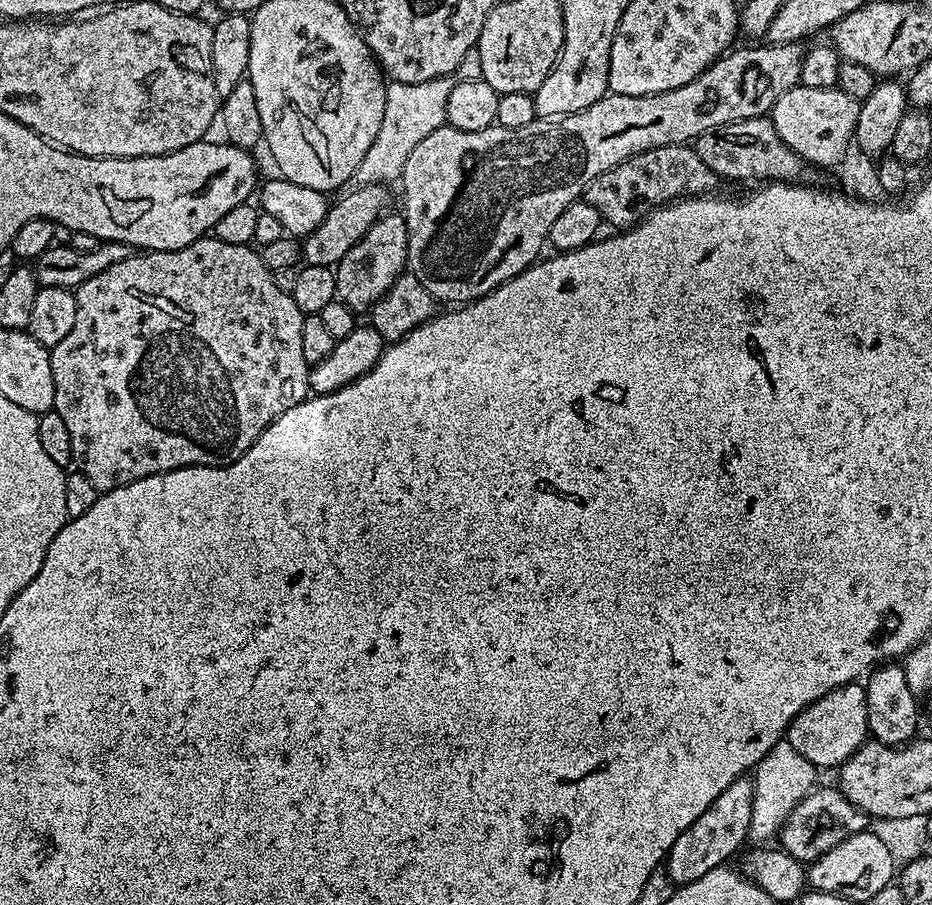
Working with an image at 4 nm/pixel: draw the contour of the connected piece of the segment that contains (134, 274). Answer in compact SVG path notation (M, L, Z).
M209 234L200 240L195 240L193 244L182 250L159 253L158 260L160 260L160 264L125 262L118 266L110 266L110 270L102 270L102 274L94 274L94 278L90 278L90 282L79 284L74 289L76 305L78 306L78 311L74 314L74 326L70 330L70 334L66 334L66 338L62 338L62 342L58 342L50 350L50 374L54 374L54 402L52 407L66 422L66 431L70 434L70 450L72 451L72 464L75 471L86 474L86 478L90 478L91 484L96 487L97 493L121 488L130 482L138 482L142 478L153 476L159 472L169 472L170 470L193 466L220 468L224 464L232 464L238 458L242 458L242 454L246 454L246 450L250 450L250 446L254 446L254 442L260 437L262 430L266 430L266 426L270 426L270 422L274 422L282 414L286 414L286 410L290 410L290 406L298 406L303 400L307 400L310 395L308 387L308 369L310 366L302 354L302 322L304 316L294 314L293 305L286 302L286 294L282 290L278 290L278 286L274 286L272 271L264 264L264 259L255 247L235 244L234 242L222 242L216 239L215 235Z

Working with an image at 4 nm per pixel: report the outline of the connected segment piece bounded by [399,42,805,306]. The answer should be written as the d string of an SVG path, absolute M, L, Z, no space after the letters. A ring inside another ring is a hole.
M769 42L757 43L757 48L740 48L736 46L731 49L727 54L715 60L705 72L698 74L698 78L694 78L690 82L686 82L686 86L678 86L678 90L666 90L662 94L646 94L645 96L631 96L630 94L605 94L598 102L594 102L590 106L586 106L586 110L581 112L575 112L569 116L558 116L555 118L535 118L530 121L526 126L521 126L518 129L508 129L499 126L493 126L486 130L474 130L473 132L467 132L466 130L458 130L451 126L445 126L434 130L434 134L426 134L426 138L422 138L422 142L418 142L418 146L414 146L414 150L410 150L410 158L406 158L406 166L404 167L404 173L400 175L399 183L404 184L404 209L402 209L402 215L406 222L406 234L408 235L408 267L407 271L414 274L414 278L418 278L418 282L422 282L422 286L426 286L426 290L431 296L438 302L446 303L448 306L463 306L471 304L473 300L482 298L487 292L493 292L498 286L502 286L510 278L514 278L518 274L522 274L526 269L532 267L533 264L537 263L541 259L542 253L540 251L546 248L548 244L548 231L550 226L554 226L554 221L557 220L558 214L562 214L562 210L566 210L566 206L570 206L576 200L583 197L584 192L588 189L588 184L594 182L594 178L598 178L598 174L606 174L606 170L610 170L614 166L618 166L622 162L626 162L634 154L642 154L646 150L654 150L658 146L670 146L671 144L688 144L689 142L695 141L697 136L712 132L715 128L721 128L727 124L733 124L734 122L742 122L743 120L749 120L750 118L758 118L759 116L768 116L772 111L774 102L778 102L778 98L782 98L782 94L786 94L786 90L797 87L800 84L800 75L802 74L802 58L804 57L805 49L801 47L799 43L792 44L772 44Z

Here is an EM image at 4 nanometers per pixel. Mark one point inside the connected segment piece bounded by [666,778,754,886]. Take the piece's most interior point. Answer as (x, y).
(715, 836)

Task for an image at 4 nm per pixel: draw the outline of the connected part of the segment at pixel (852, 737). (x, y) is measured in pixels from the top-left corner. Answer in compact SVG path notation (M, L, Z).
M845 684L830 694L818 698L806 710L799 712L789 722L786 739L806 762L810 762L817 770L824 768L839 769L869 739L868 719L866 718L866 690L864 684Z

